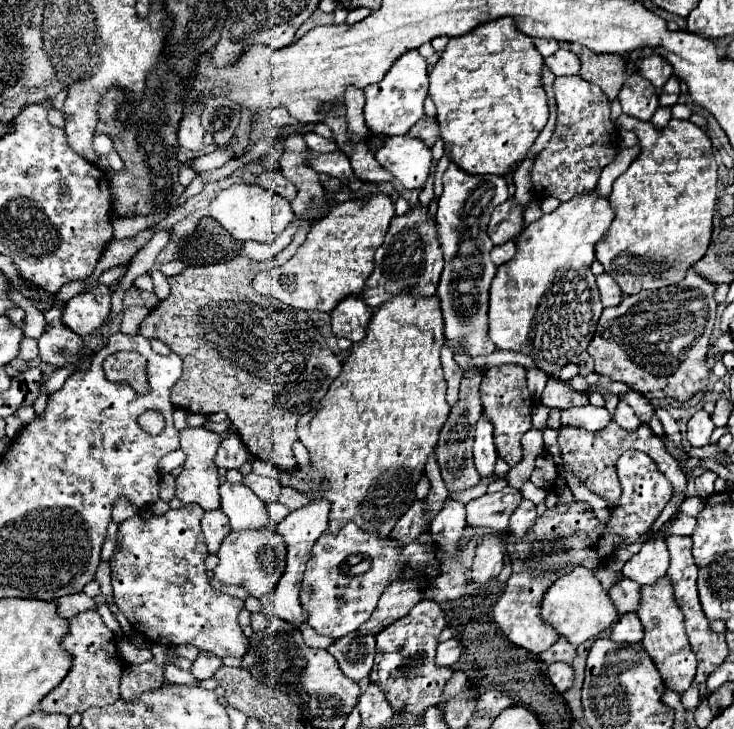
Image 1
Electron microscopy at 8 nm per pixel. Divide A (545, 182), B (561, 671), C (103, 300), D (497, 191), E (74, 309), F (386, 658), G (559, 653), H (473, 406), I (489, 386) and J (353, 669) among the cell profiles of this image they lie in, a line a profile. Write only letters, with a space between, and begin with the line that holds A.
A
B
C E
D
F
G
H
I
J

